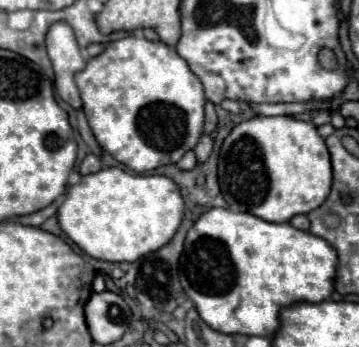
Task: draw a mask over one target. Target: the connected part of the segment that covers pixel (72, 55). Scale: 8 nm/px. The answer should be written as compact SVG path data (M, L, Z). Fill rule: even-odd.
M54 22L46 32L46 50L52 60L56 74L56 92L72 108L82 108L74 74L84 70L86 60L82 58L74 30L66 22Z

